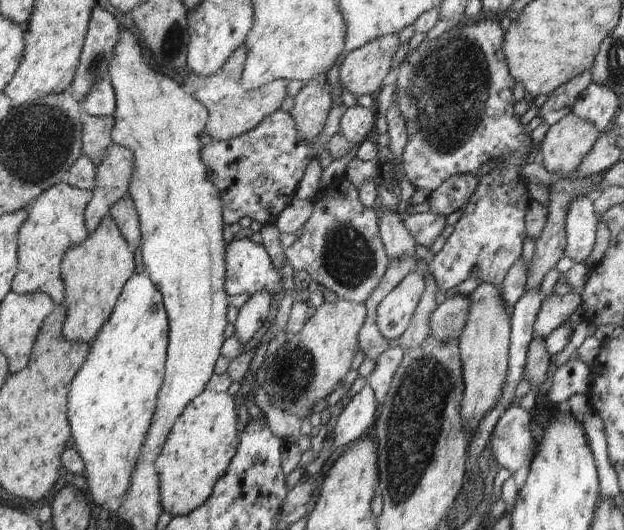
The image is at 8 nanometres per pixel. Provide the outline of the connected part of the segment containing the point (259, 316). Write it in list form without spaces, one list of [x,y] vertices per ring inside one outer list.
[[[267,291],[251,295],[249,300],[238,308],[238,317],[233,323],[234,336],[240,343],[246,344],[250,339],[257,339],[260,327],[270,311],[272,296]]]

